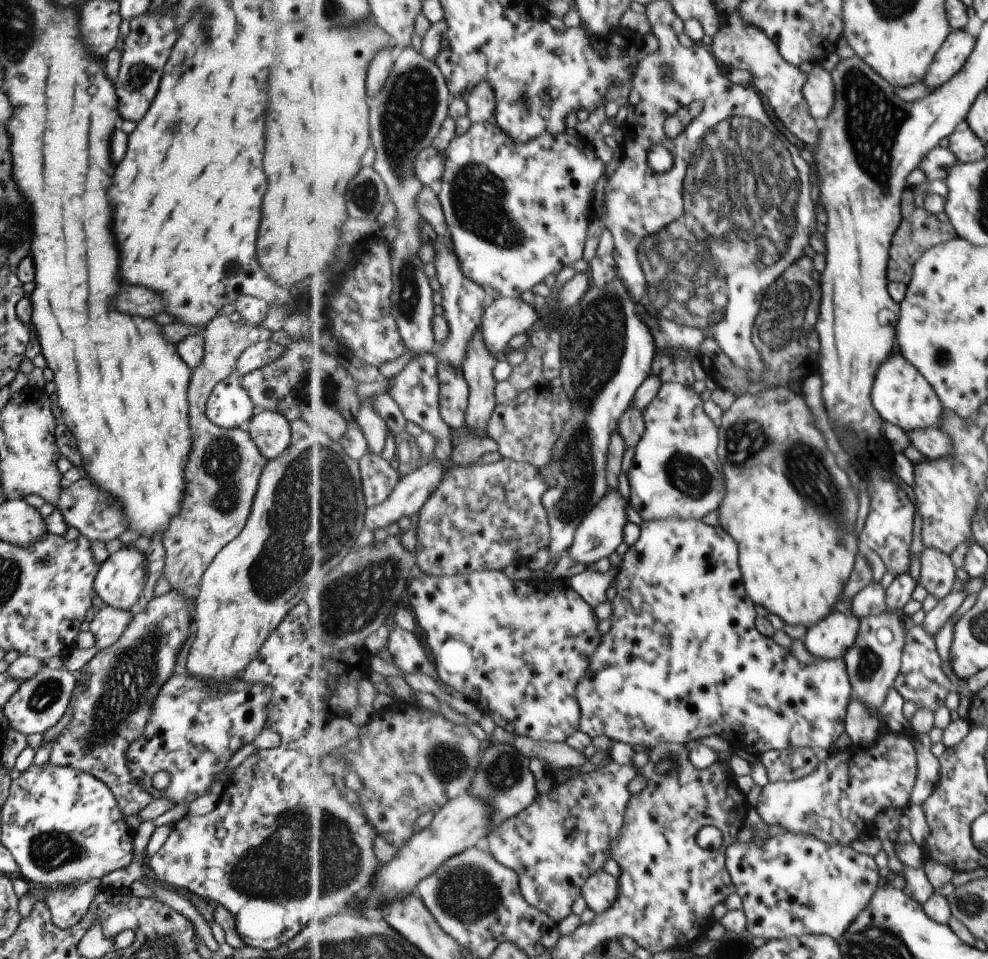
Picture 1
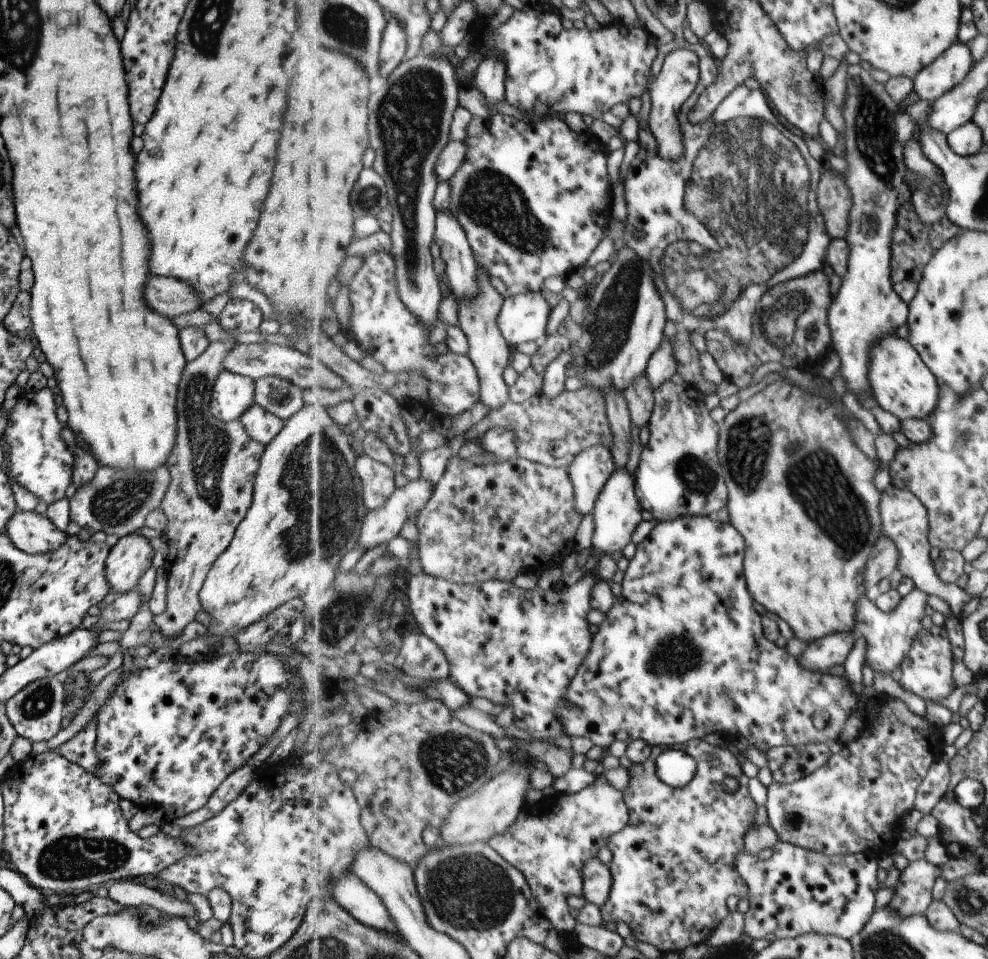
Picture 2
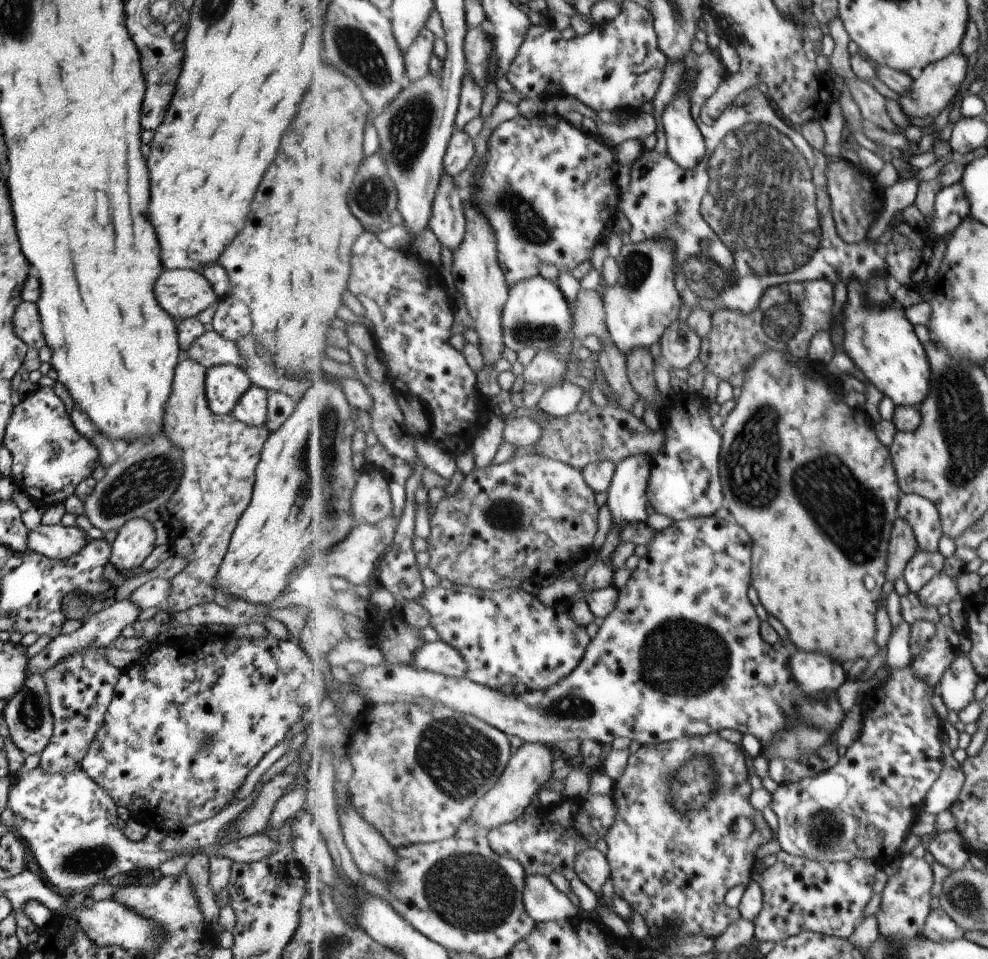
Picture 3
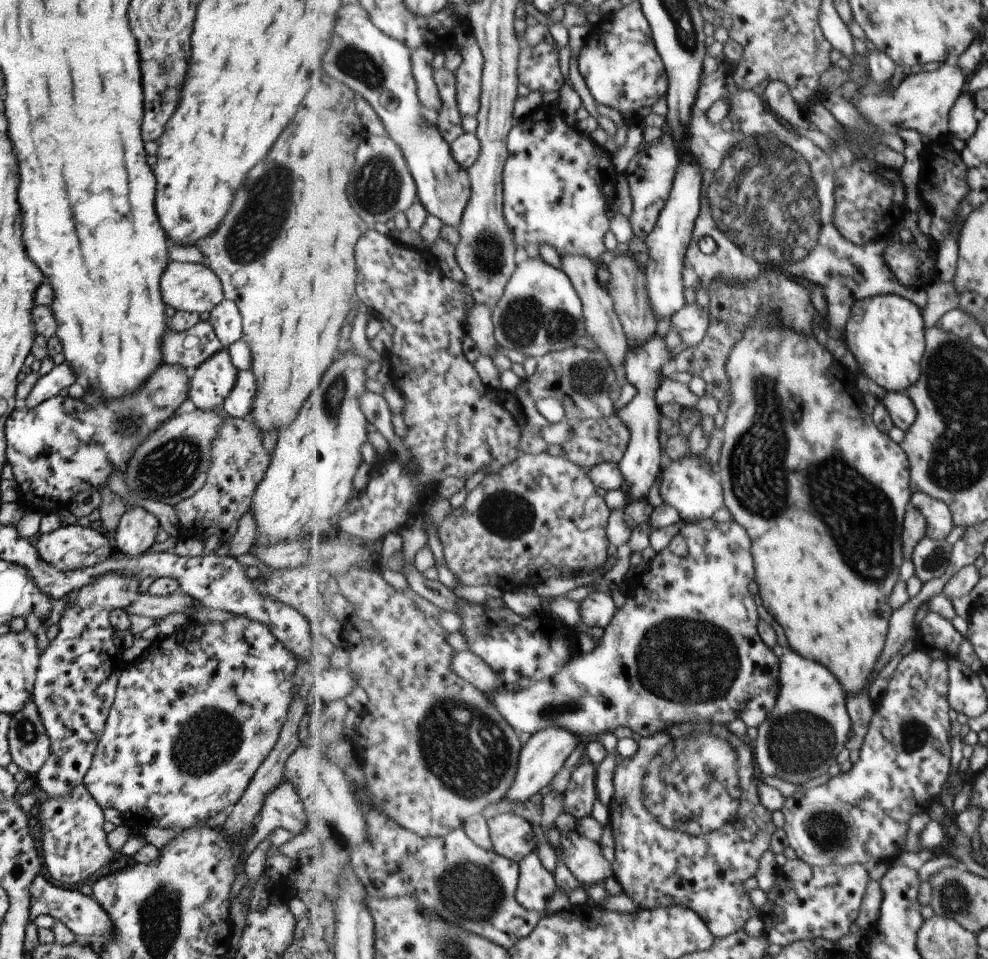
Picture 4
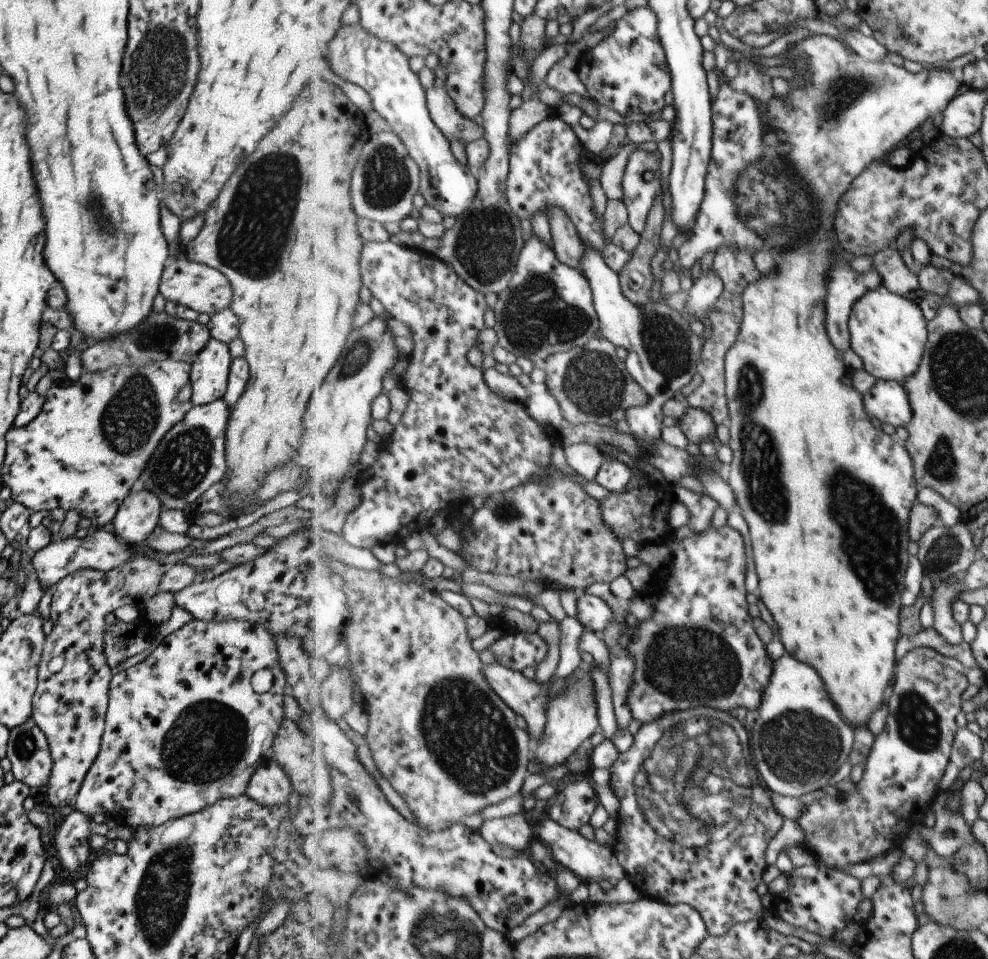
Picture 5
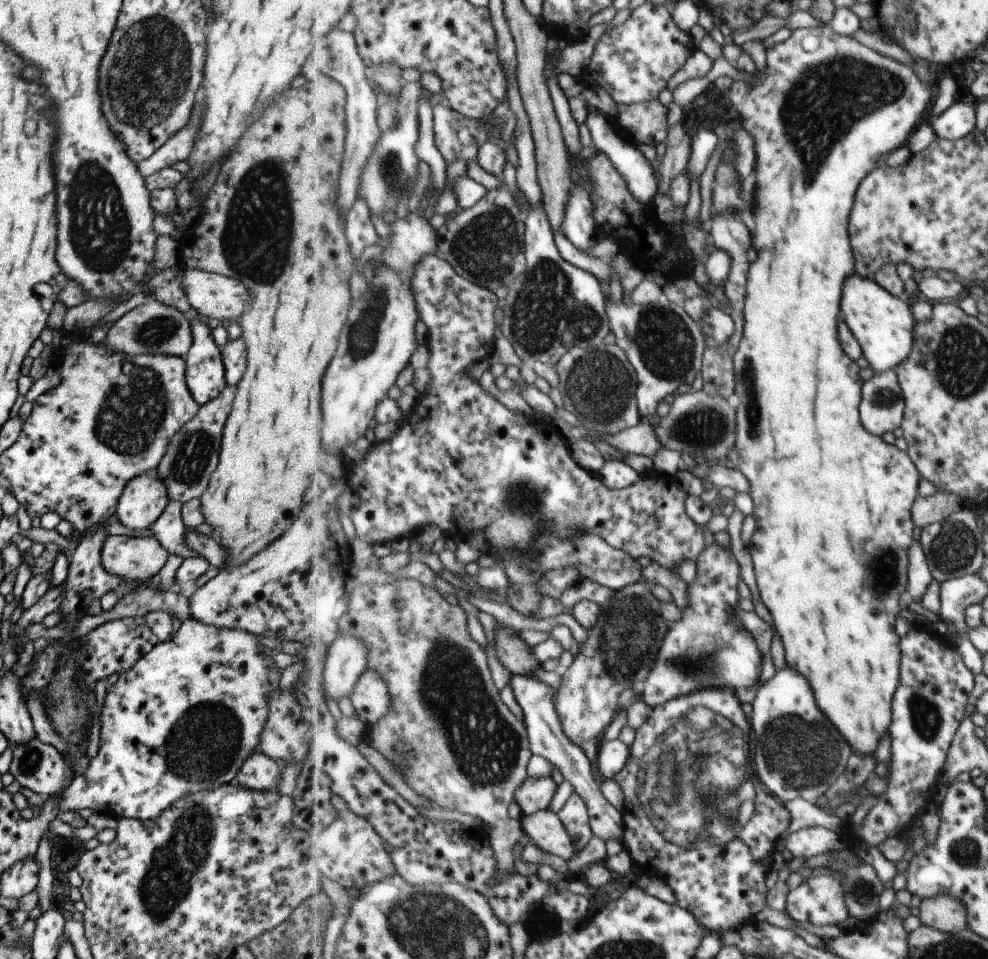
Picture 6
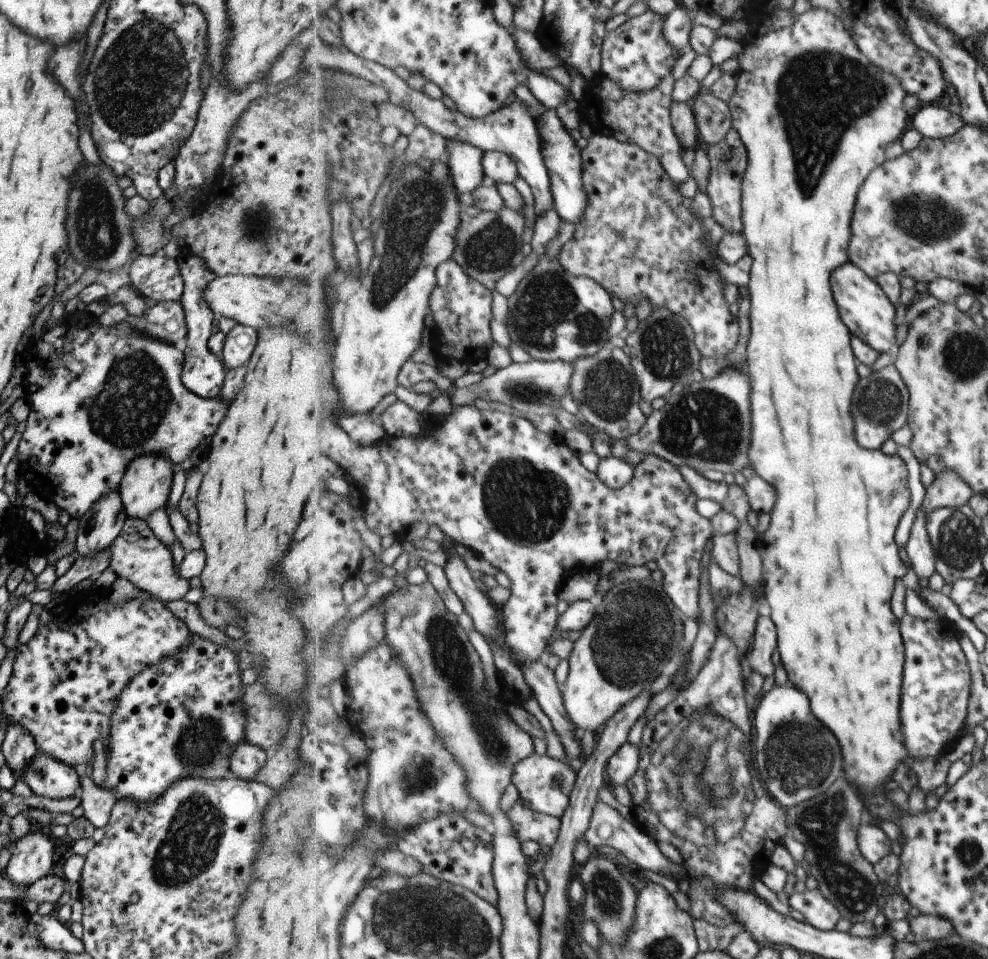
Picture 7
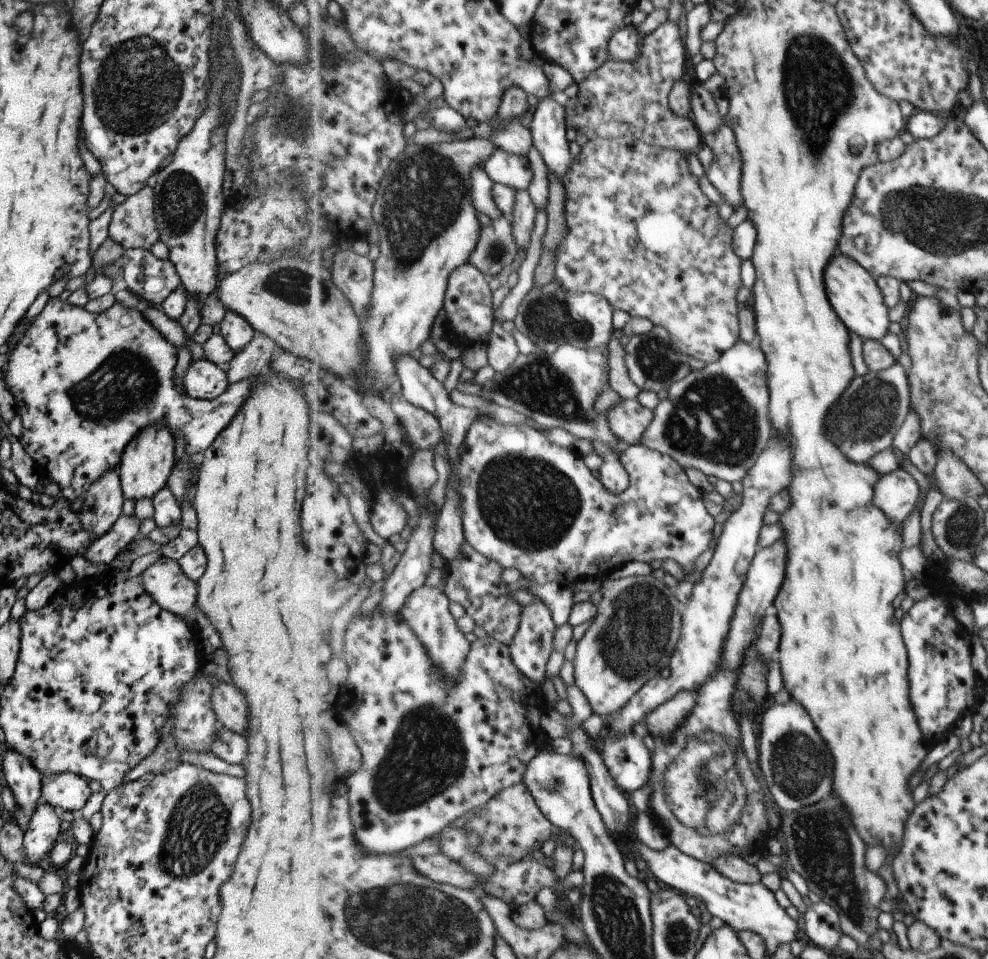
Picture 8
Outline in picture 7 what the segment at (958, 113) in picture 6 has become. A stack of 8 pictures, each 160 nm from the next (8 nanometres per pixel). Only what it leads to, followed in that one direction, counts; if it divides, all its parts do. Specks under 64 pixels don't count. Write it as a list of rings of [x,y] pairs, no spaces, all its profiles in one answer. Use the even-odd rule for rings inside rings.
[[[920,106],[912,118],[913,128],[928,139],[952,137],[963,125],[961,114],[951,114],[946,106]]]

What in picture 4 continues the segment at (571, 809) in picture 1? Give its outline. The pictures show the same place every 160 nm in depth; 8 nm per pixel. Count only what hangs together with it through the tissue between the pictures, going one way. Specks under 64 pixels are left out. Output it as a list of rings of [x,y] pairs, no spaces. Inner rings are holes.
[[[501,813],[487,820],[493,850],[520,863],[535,848],[529,820],[514,813]]]

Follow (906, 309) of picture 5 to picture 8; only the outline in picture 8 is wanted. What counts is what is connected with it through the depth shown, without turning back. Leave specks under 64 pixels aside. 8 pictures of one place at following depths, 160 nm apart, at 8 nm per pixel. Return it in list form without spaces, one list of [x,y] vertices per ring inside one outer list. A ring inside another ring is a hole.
[[[837,250],[831,260],[831,268],[827,268],[825,282],[827,294],[831,296],[831,304],[835,304],[835,312],[839,312],[838,315],[851,332],[861,335],[865,340],[883,340],[887,336],[891,326],[889,306],[874,275],[859,264],[859,261]]]

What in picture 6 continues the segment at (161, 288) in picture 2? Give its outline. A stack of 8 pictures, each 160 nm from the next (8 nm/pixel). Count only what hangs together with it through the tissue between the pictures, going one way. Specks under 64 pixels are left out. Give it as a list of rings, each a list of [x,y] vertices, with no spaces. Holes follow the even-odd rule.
[[[184,266],[180,268],[177,276],[188,305],[206,318],[216,318],[220,324],[237,319],[251,302],[248,290],[238,280],[231,277],[189,269]]]

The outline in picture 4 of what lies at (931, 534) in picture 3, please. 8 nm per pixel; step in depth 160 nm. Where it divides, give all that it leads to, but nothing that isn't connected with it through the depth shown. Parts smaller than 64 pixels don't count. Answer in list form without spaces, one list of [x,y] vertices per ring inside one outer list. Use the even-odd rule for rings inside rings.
[[[917,491],[913,494],[911,503],[921,510],[928,522],[927,535],[934,539],[945,539],[955,528],[954,513],[950,506],[942,500],[929,496],[926,492]]]

